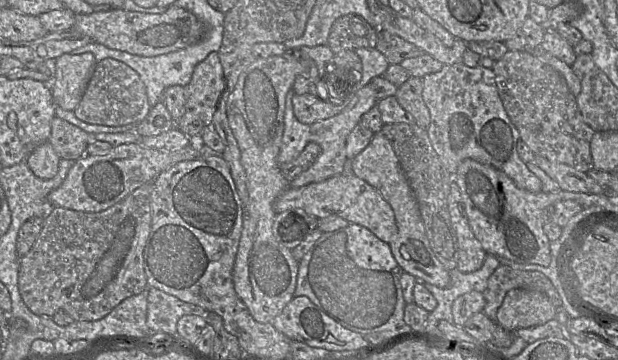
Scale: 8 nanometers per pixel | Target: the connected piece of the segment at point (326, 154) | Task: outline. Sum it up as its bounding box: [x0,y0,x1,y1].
[290,83,376,188]

